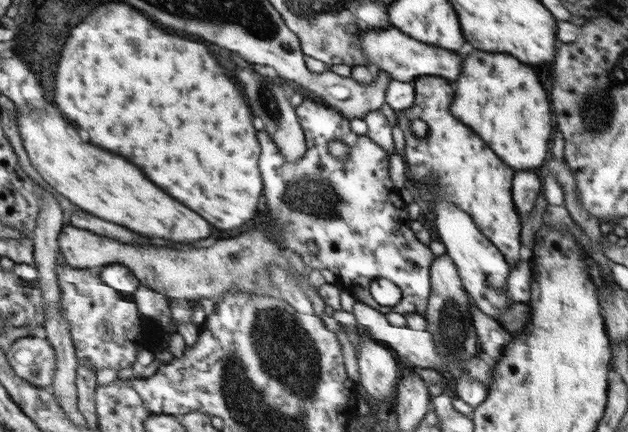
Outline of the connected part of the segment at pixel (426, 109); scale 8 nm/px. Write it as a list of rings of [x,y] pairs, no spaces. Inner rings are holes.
[[[419,76],[412,84],[415,101],[410,108],[398,113],[396,120],[405,136],[405,160],[415,183],[425,182],[429,178],[436,181],[439,194],[457,208],[468,213],[481,230],[481,233],[493,242],[509,264],[515,268],[519,263],[519,233],[521,221],[512,198],[512,181],[515,172],[509,169],[489,147],[481,141],[469,126],[457,121],[449,113],[453,101],[453,87],[441,77]],[[414,119],[425,120],[429,125],[427,139],[419,139],[411,133],[410,123]]]

